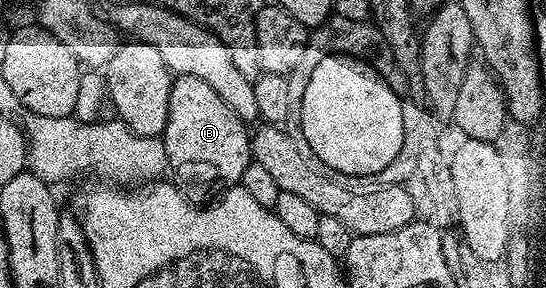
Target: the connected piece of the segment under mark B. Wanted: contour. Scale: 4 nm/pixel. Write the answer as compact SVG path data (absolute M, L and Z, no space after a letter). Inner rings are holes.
M181 74L172 81L169 92L169 120L161 137L165 144L170 173L175 173L174 181L192 195L212 193L211 195L218 196L230 186L240 185L245 168L253 160L248 127L236 116L233 108L229 108L229 104L225 104L225 100L221 100L221 96L217 96L217 92L209 88L209 84L205 84L205 80L197 80L197 76Z

